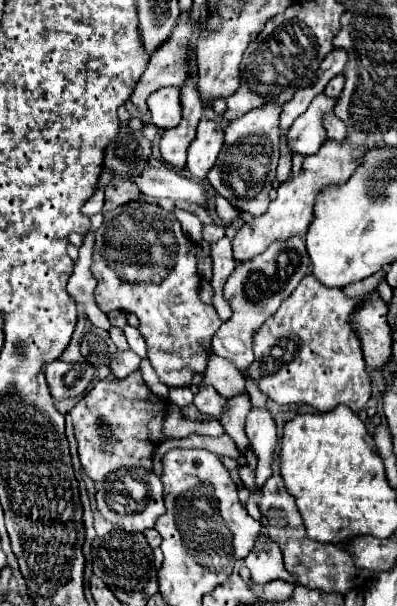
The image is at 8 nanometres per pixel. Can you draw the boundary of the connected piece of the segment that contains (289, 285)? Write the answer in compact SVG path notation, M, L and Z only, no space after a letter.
M290 236L288 240L278 240L276 244L270 244L260 256L254 256L244 264L236 264L232 276L228 276L228 282L224 286L224 296L232 306L232 318L218 328L216 336L212 338L212 350L218 356L234 362L234 366L246 376L246 391L254 407L266 408L267 396L246 372L254 360L252 336L260 328L260 324L280 308L282 300L286 300L296 290L296 284L300 284L302 276L310 272L312 272L312 262L308 260L304 238Z

